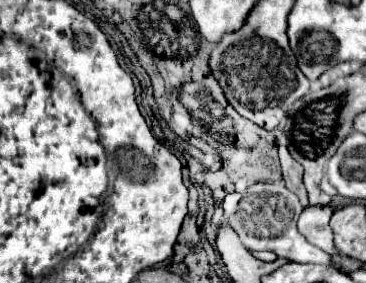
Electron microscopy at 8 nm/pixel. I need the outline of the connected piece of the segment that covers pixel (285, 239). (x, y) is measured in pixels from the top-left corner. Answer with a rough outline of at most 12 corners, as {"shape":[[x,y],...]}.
{"shape":[[227,194],[225,220],[249,250],[331,264],[297,230],[297,196]]}

